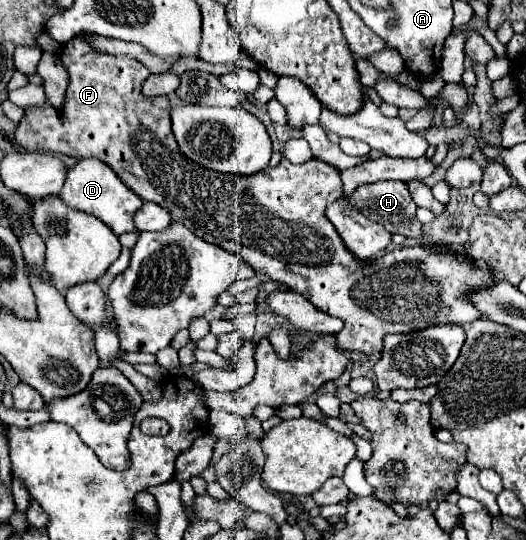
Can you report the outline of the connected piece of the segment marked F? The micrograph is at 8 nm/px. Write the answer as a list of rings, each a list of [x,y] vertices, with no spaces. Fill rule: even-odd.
[[[76,36],[64,44],[56,56],[68,72],[64,104],[58,110],[46,100],[40,106],[26,108],[26,116],[16,130],[18,144],[28,150],[96,158],[108,164],[142,200],[156,202],[168,210],[176,222],[184,222],[196,236],[236,254],[240,260],[252,264],[258,274],[266,274],[270,280],[300,292],[326,314],[342,318],[344,328],[336,334],[342,350],[356,350],[370,356],[382,352],[386,334],[408,334],[432,324],[468,324],[484,316],[470,300],[470,292],[492,288],[496,276],[488,264],[478,264],[464,252],[432,252],[424,246],[414,246],[388,252],[382,258],[382,266],[374,260],[356,262],[356,258],[344,250],[340,236],[336,236],[334,226],[324,216],[326,206],[342,196],[340,174],[330,164],[316,158],[304,164],[292,164],[288,158],[282,158],[276,168],[266,168],[252,176],[214,174],[180,154],[170,128],[168,98],[146,98],[142,94],[142,82],[150,76],[150,70],[136,62],[136,58],[98,52],[84,36]]]

